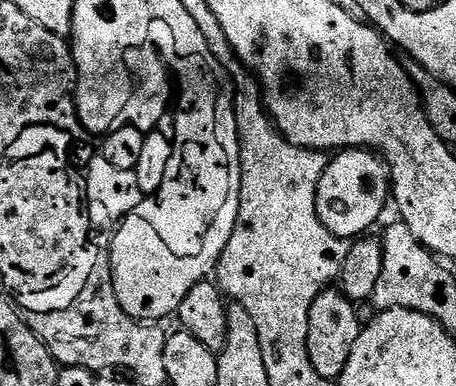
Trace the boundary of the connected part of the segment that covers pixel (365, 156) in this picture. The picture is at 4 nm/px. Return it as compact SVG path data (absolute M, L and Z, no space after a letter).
M366 148L338 151L328 161L315 193L319 223L335 237L348 240L366 235L387 202L389 206L389 171L382 157Z

